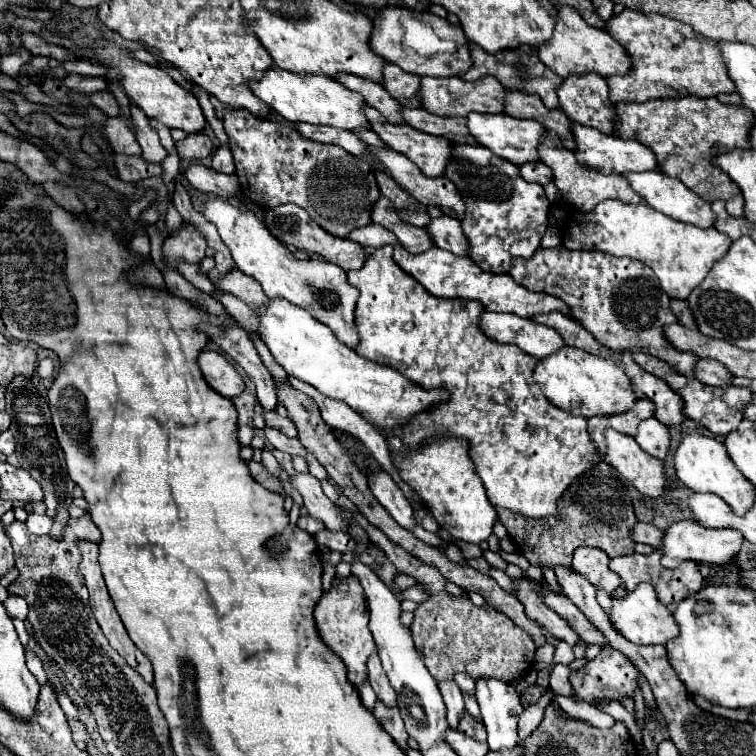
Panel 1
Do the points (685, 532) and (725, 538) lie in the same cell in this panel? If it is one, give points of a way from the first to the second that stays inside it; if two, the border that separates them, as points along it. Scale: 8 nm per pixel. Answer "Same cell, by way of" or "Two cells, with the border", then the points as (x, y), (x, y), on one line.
Same cell, by way of (705, 541)

